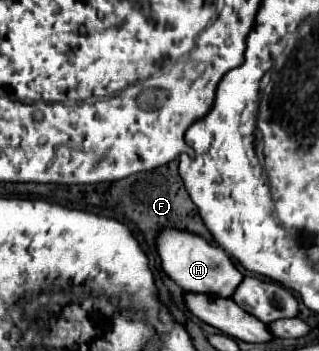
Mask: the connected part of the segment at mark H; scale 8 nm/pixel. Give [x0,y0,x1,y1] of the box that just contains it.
[156,230,244,298]

